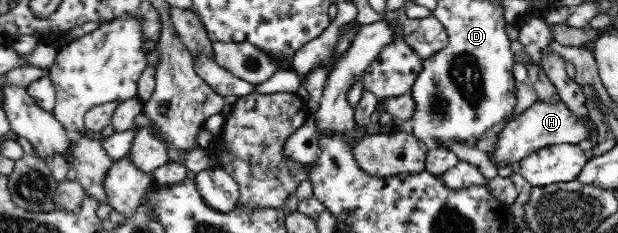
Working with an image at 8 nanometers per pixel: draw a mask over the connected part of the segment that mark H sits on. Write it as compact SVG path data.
M540 99L532 104L523 114L515 116L506 127L498 134L498 144L494 152L494 160L490 160L499 168L500 163L513 165L515 162L524 160L532 152L545 147L558 144L576 144L588 141L591 128L585 124L585 120L577 118L569 110L567 104L561 99L560 102L542 102Z

